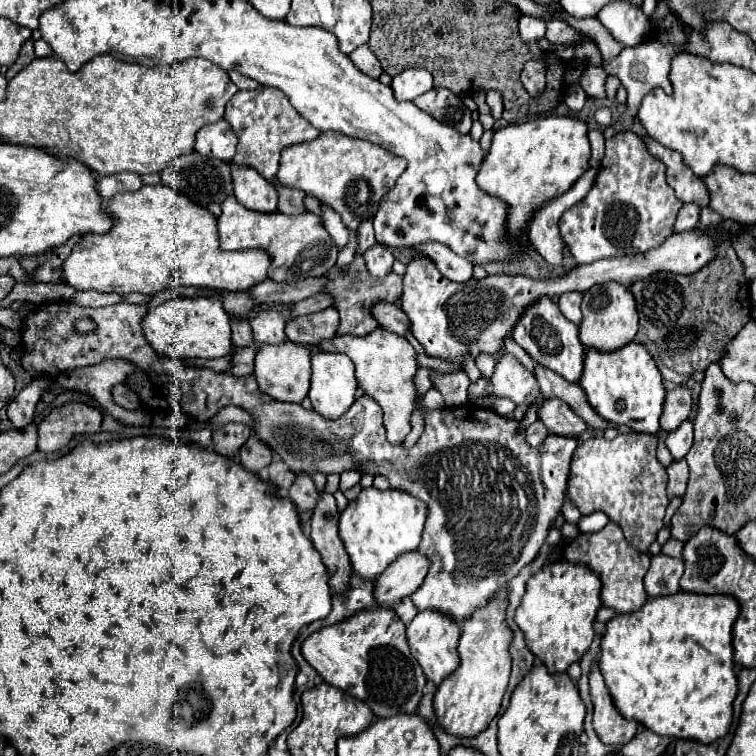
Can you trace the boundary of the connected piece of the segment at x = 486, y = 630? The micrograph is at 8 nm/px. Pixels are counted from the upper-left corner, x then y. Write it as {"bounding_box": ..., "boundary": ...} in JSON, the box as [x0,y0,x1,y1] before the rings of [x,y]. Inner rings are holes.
{"bounding_box":[434,596,514,736],"boundary":[[[494,596],[488,606],[482,606],[472,618],[468,618],[468,622],[462,622],[462,636],[458,644],[460,666],[438,686],[434,696],[438,722],[448,734],[476,736],[500,710],[510,678],[510,644],[514,638],[506,624],[506,606],[508,596]]]}

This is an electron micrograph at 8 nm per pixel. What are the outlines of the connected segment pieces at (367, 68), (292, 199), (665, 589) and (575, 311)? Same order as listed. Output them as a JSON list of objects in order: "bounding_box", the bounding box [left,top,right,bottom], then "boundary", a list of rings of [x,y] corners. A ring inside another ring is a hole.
[{"bounding_box":[350,44,382,78],"boundary":[[[368,44],[358,46],[358,48],[350,54],[350,60],[354,62],[354,66],[356,66],[360,72],[364,72],[364,74],[368,74],[368,76],[372,76],[372,78],[378,78],[378,76],[382,74],[380,62],[378,62],[376,54],[370,50]]]},{"bounding_box":[274,182,304,214],"boundary":[[[276,182],[274,186],[276,186],[276,192],[278,192],[278,206],[280,206],[280,212],[286,212],[286,214],[304,212],[304,206],[302,206],[304,192],[302,192],[302,190],[288,188],[288,186],[280,186],[280,182]]]},{"bounding_box":[644,554,684,598],"boundary":[[[662,554],[652,556],[652,564],[648,574],[644,576],[644,586],[650,598],[676,594],[680,590],[678,580],[684,572],[682,558],[668,558]]]},{"bounding_box":[558,292,582,324],"boundary":[[[568,292],[568,294],[562,294],[558,298],[558,306],[560,306],[560,312],[574,324],[578,324],[582,320],[582,314],[580,314],[580,300],[582,300],[582,294],[580,292]]]}]

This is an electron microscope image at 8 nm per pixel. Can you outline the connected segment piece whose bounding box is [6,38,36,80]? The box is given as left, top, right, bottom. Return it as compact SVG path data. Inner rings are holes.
M30 38L28 42L24 42L24 46L22 46L22 50L20 50L20 58L16 58L16 62L14 62L12 66L8 66L6 78L12 80L12 78L14 78L26 64L30 64L34 58L36 58L36 56L34 56L34 40Z

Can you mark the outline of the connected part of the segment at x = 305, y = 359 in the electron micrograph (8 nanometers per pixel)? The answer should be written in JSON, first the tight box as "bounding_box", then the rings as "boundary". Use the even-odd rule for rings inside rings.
{"bounding_box":[254,342,310,404],"boundary":[[[282,342],[282,344],[262,344],[256,352],[256,368],[254,376],[258,386],[270,398],[278,402],[294,402],[300,404],[308,396],[310,388],[310,350],[296,342]]]}

